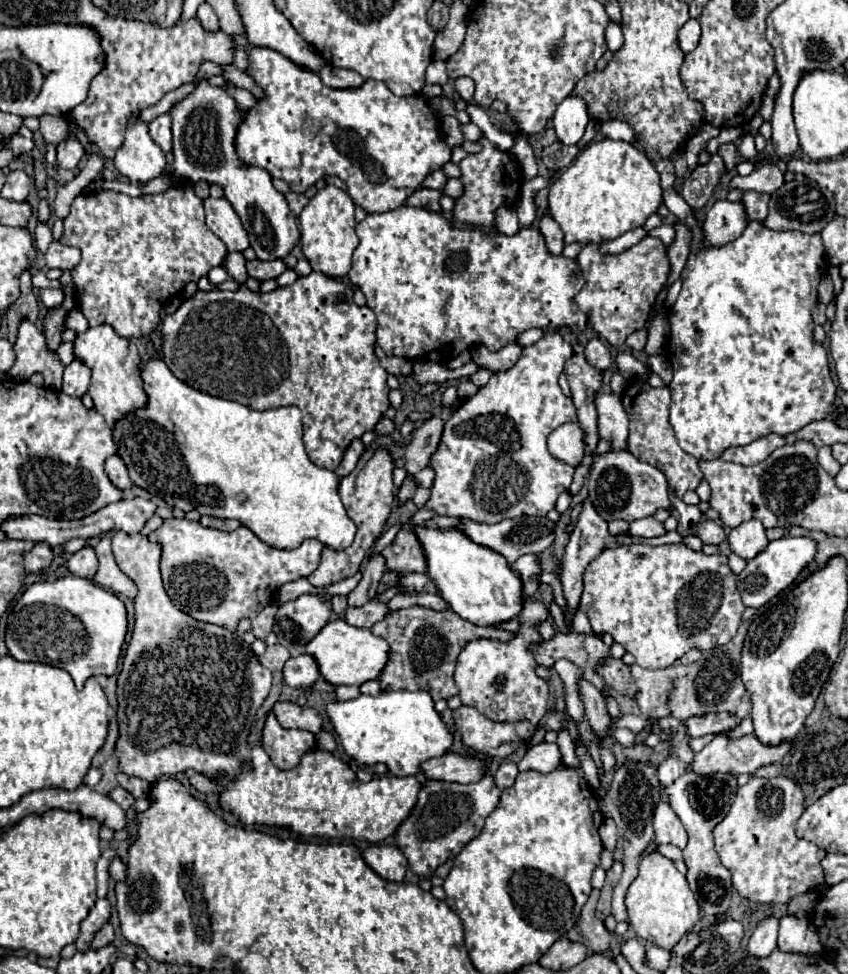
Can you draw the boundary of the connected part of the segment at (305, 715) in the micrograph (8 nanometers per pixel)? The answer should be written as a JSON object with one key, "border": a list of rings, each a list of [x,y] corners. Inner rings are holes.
{"border":[[[277,702],[273,712],[283,728],[299,728],[315,736],[321,732],[321,716],[313,708],[303,708],[295,702]]]}

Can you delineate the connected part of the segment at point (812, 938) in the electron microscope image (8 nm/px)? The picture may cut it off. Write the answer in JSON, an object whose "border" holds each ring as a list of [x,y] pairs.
{"border":[[[783,916],[779,920],[777,944],[783,952],[797,954],[819,954],[821,942],[815,926],[809,920],[797,916]]]}

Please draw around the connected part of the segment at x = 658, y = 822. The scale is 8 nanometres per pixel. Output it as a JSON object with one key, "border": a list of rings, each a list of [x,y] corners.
{"border":[[[659,802],[655,808],[655,816],[653,816],[653,828],[655,828],[655,842],[663,844],[675,844],[679,848],[685,848],[687,844],[687,832],[681,826],[677,814],[671,810],[671,806],[667,802]]]}

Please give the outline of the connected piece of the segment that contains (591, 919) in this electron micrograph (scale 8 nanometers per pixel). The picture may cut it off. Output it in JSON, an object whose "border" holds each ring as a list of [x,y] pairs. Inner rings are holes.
{"border":[[[593,890],[587,904],[583,906],[583,912],[579,916],[577,926],[574,926],[566,936],[573,942],[585,944],[593,952],[605,952],[609,948],[611,932],[605,928],[605,924],[595,916],[595,904],[599,900],[599,890]]]}

